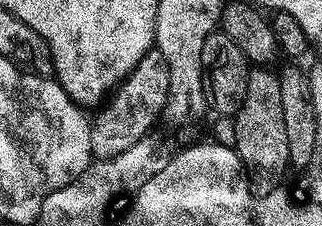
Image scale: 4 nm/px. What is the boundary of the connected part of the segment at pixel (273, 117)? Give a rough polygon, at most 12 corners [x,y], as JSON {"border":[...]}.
{"border":[[250,69],[232,147],[262,172],[289,161],[278,72]]}

